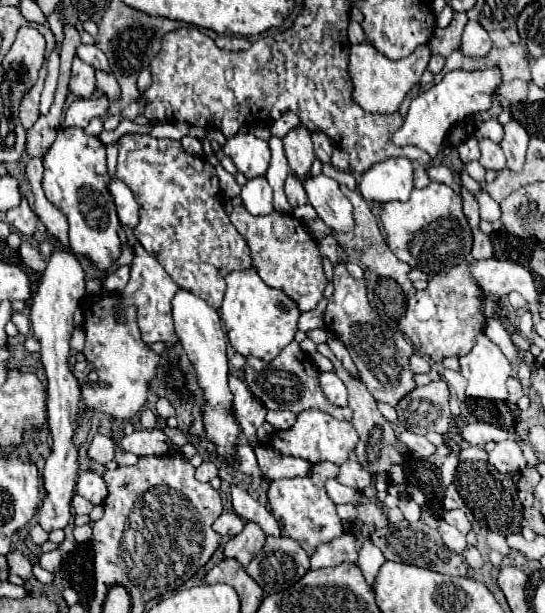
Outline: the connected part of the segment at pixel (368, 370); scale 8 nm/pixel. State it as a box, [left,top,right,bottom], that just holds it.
[325,264,417,406]

